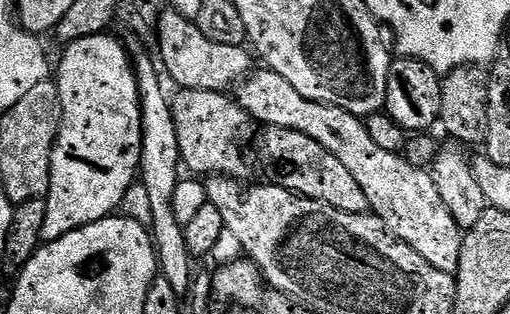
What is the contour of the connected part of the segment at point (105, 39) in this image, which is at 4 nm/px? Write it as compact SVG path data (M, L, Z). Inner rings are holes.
M99 33L98 35L90 35L86 39L78 39L77 41L67 42L64 54L60 57L60 70L55 70L54 80L57 85L58 95L61 97L62 105L62 121L60 127L60 135L56 139L56 146L52 152L50 161L50 187L48 188L48 196L46 198L46 223L42 223L42 231L40 232L41 242L47 243L54 239L62 239L62 235L66 235L75 229L86 227L90 223L102 220L103 217L113 216L117 212L116 209L124 201L124 196L128 193L132 181L137 180L138 170L140 167L140 156L142 155L142 111L140 110L140 83L136 79L136 71L134 68L133 58L128 57L128 53L124 50L124 45L120 41L115 41L112 35L108 33Z

